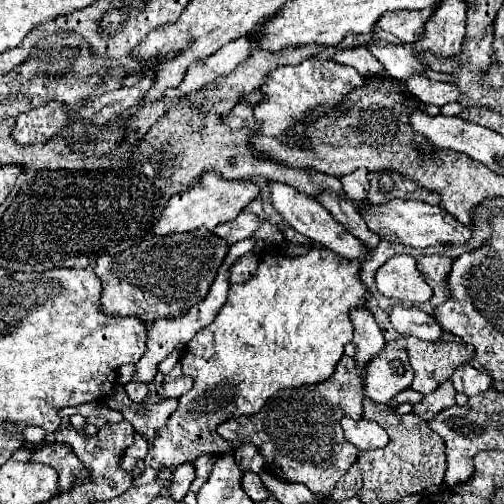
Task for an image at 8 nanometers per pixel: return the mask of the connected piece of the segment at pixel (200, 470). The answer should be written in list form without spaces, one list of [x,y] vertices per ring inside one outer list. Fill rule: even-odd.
[[[201,455],[201,457],[197,457],[197,459],[193,461],[195,473],[197,473],[195,481],[191,483],[191,491],[193,491],[193,493],[197,493],[197,491],[201,489],[201,485],[207,481],[213,463],[215,463],[215,455]]]

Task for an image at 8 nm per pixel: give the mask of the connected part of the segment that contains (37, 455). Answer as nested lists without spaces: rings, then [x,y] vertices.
[[[51,443],[51,445],[39,447],[33,453],[31,461],[53,467],[59,473],[61,491],[67,491],[71,487],[71,483],[75,483],[77,477],[87,477],[87,471],[83,471],[83,465],[79,463],[79,459],[75,459],[73,451],[63,443]]]

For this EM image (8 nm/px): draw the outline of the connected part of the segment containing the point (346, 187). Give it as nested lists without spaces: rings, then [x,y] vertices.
[[[357,169],[351,175],[343,175],[339,177],[343,183],[343,191],[351,201],[363,201],[367,197],[369,191],[369,179],[367,179],[367,171],[365,169]]]

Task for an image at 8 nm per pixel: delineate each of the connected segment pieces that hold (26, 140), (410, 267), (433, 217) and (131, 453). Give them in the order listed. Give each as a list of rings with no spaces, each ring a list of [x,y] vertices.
[[[49,101],[17,117],[11,131],[11,139],[17,145],[41,145],[51,137],[57,137],[67,127],[69,105],[63,101]]]
[[[395,255],[377,271],[377,287],[383,295],[407,305],[421,305],[433,297],[433,289],[425,283],[411,255]]]
[[[395,199],[385,205],[369,205],[365,203],[365,209],[361,211],[363,219],[367,219],[371,231],[377,231],[381,237],[393,241],[393,243],[403,243],[411,247],[437,247],[437,245],[465,245],[471,241],[473,231],[465,225],[461,225],[451,213],[447,213],[443,207],[433,207],[425,205],[419,201],[405,201],[405,199]]]
[[[135,433],[135,441],[133,441],[133,445],[125,451],[125,457],[123,457],[123,461],[127,461],[127,467],[123,467],[123,469],[129,471],[129,469],[135,465],[137,459],[143,459],[143,457],[147,455],[147,451],[149,451],[149,441],[147,441],[143,435]]]

